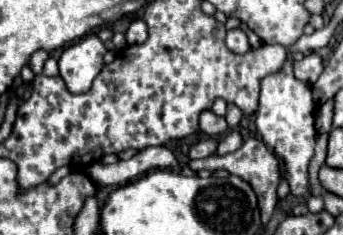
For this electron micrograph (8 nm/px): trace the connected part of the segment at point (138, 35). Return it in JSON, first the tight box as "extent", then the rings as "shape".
{"extent":[126,20,148,44],"shape":[[[134,20],[126,32],[126,40],[128,44],[144,44],[148,38],[148,30],[146,30],[146,24],[144,20]]]}

